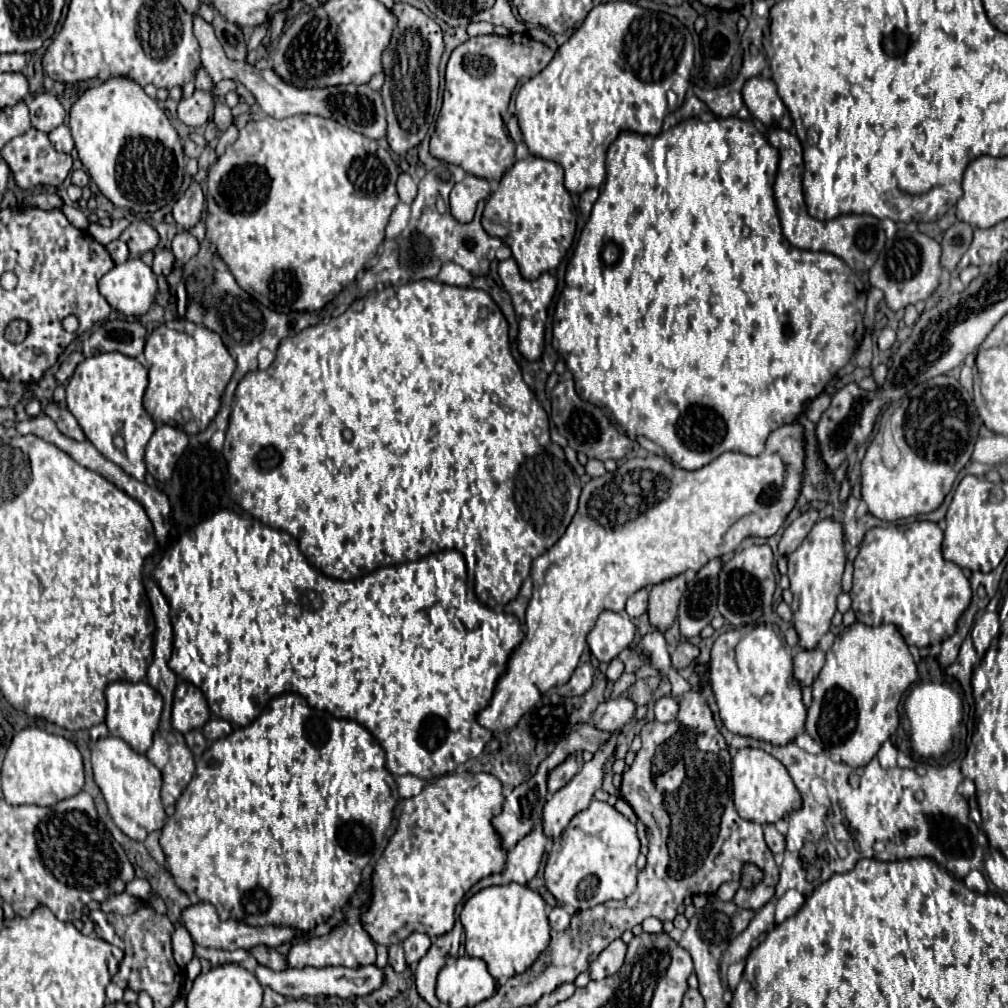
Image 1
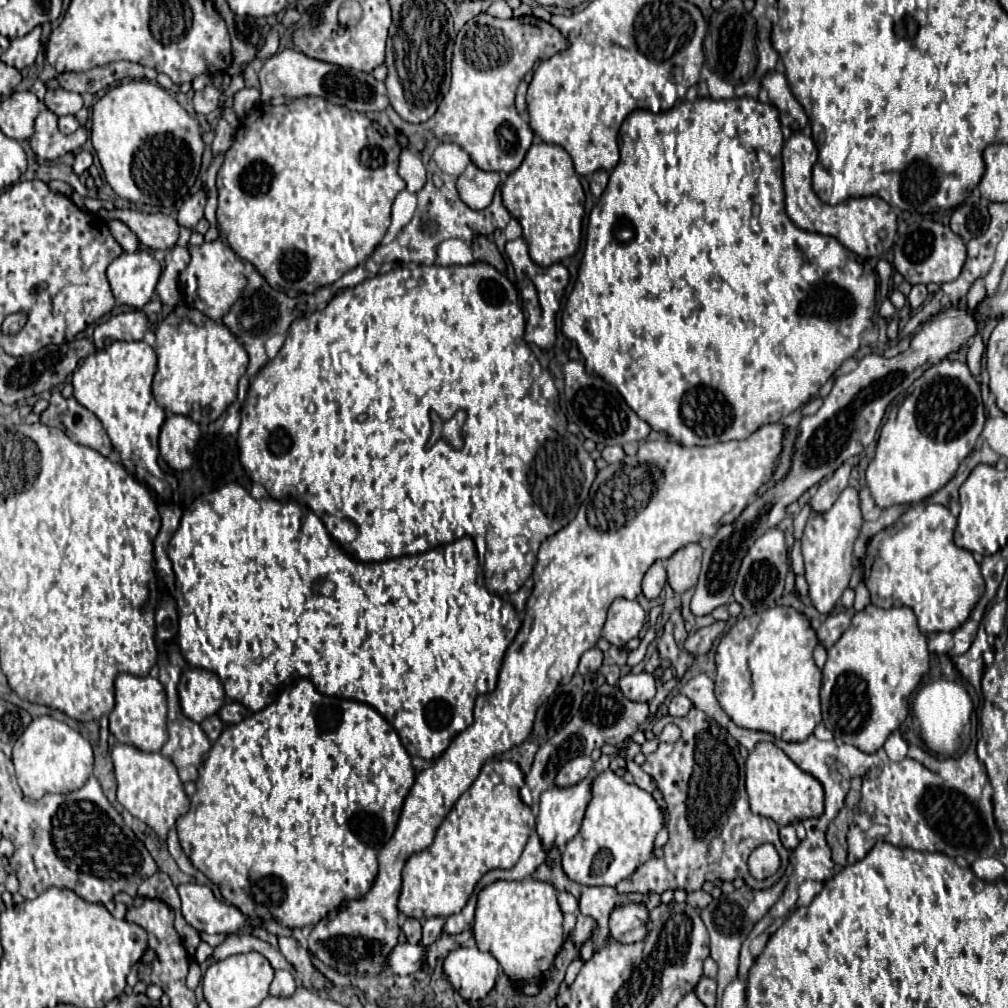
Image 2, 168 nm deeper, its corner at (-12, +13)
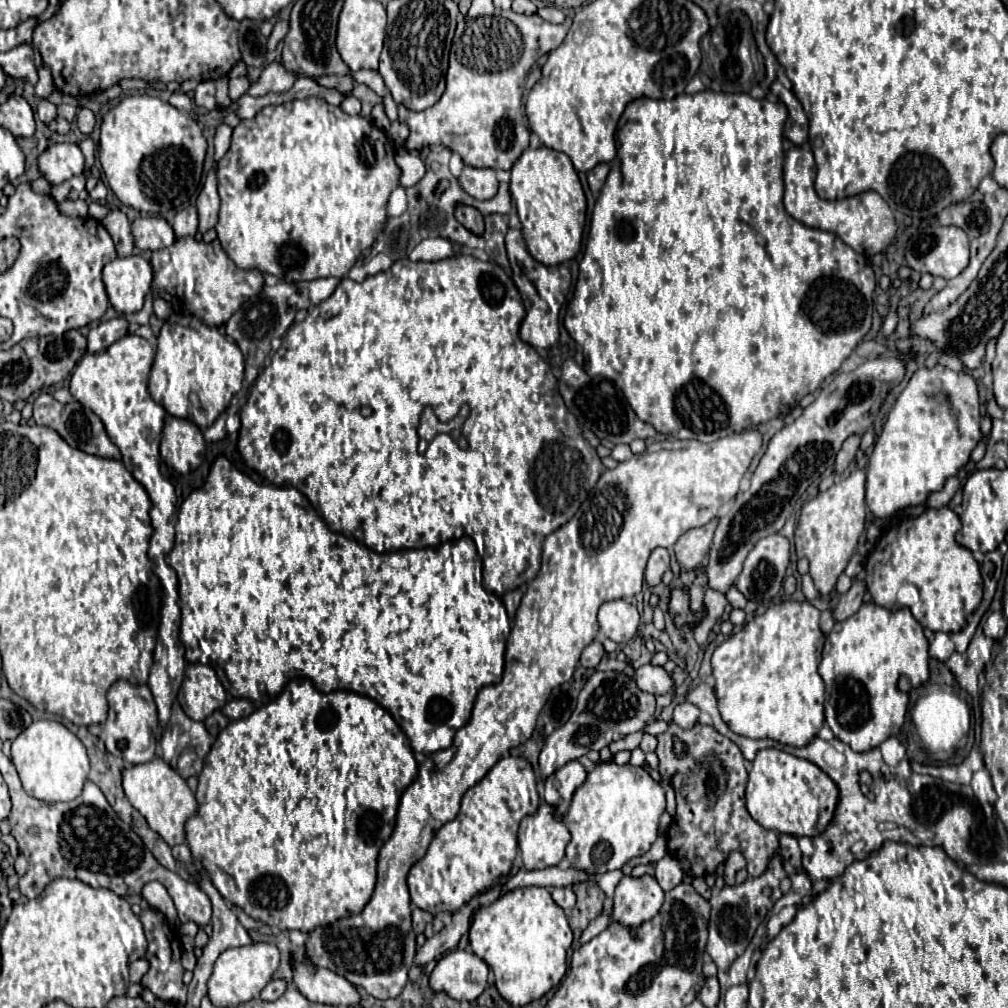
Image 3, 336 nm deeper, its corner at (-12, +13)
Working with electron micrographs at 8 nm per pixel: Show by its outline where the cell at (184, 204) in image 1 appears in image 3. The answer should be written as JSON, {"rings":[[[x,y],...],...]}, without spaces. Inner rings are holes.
{"rings":[[[186,207],[182,211],[176,213],[172,229],[176,233],[176,237],[194,237],[194,233],[198,231],[198,213],[196,207]]]}

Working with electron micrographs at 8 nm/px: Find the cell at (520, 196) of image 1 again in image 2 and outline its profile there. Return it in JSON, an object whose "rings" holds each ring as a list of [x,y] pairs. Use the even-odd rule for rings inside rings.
{"rings":[[[532,145],[522,165],[510,173],[502,185],[504,207],[522,225],[530,257],[542,267],[558,263],[576,253],[582,237],[582,199],[584,189],[574,171],[572,159],[560,145]]]}

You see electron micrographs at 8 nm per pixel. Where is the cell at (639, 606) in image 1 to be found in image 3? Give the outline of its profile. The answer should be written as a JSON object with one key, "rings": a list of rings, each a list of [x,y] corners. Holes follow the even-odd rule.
{"rings":[[[656,547],[652,553],[650,553],[650,559],[648,559],[648,565],[646,565],[646,581],[648,585],[658,585],[664,571],[668,569],[670,565],[670,551],[664,549],[664,547]]]}

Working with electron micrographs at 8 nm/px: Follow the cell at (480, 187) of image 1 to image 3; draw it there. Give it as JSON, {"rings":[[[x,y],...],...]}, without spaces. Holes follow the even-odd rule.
{"rings":[[[464,167],[460,175],[460,185],[462,189],[472,195],[474,199],[486,201],[492,199],[498,191],[498,179],[494,169],[478,169],[478,167]]]}

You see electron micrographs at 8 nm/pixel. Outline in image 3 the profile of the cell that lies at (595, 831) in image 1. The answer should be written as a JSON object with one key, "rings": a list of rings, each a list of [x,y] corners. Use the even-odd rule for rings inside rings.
{"rings":[[[614,761],[598,763],[572,795],[572,803],[564,815],[564,823],[572,835],[566,847],[566,859],[574,869],[592,875],[620,869],[632,857],[644,855],[652,847],[664,809],[664,787],[644,767],[630,763],[616,765]]]}

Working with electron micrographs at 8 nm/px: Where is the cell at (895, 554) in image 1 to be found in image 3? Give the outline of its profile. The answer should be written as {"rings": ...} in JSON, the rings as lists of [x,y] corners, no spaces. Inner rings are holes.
{"rings":[[[950,507],[928,509],[924,515],[908,517],[888,529],[866,561],[866,585],[874,603],[892,607],[902,583],[912,583],[920,591],[918,623],[930,631],[958,633],[983,596],[980,565],[972,551],[956,543],[954,535],[958,529],[960,517]]]}

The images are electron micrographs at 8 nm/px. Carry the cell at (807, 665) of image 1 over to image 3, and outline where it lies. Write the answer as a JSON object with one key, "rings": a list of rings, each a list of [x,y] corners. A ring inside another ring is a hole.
{"rings":[[[854,579],[852,587],[840,597],[838,605],[834,607],[834,617],[836,617],[836,621],[844,621],[844,619],[848,619],[850,615],[854,615],[854,613],[860,609],[860,605],[862,605],[864,593],[866,593],[866,583],[864,583],[862,579]]]}

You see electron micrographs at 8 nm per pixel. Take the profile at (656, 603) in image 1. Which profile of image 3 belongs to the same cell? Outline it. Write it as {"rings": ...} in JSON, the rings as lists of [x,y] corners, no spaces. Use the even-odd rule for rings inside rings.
{"rings":[[[712,519],[710,523],[706,523],[702,527],[690,529],[688,533],[684,533],[676,541],[674,553],[676,553],[678,563],[680,563],[682,569],[690,571],[690,569],[696,569],[704,563],[706,553],[708,553],[710,543],[712,543],[712,537],[714,537],[716,525],[718,525],[718,519]]]}

